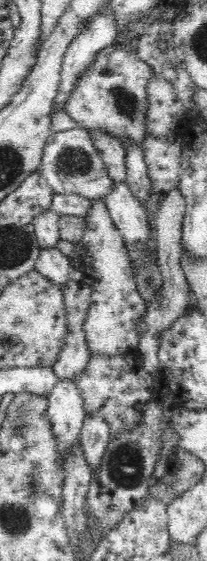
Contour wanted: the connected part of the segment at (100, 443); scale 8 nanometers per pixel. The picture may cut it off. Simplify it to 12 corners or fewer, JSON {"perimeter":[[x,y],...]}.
{"perimeter":[[86,413],[80,444],[92,475],[111,436],[105,419]]}

